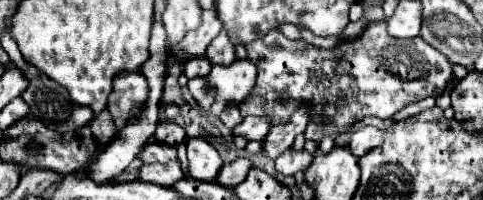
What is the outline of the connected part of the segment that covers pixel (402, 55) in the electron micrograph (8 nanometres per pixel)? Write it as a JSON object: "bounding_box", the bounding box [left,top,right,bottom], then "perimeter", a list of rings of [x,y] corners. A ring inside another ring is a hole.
{"bounding_box":[240,21,454,141],"perimeter":[[[386,21],[370,23],[360,37],[352,41],[344,41],[338,47],[328,51],[312,47],[302,39],[292,41],[284,37],[280,31],[270,31],[266,37],[248,43],[246,51],[248,51],[248,59],[258,67],[258,79],[252,95],[248,95],[244,103],[240,103],[240,113],[244,117],[270,115],[272,125],[278,125],[278,123],[286,123],[302,103],[308,103],[312,117],[306,127],[306,139],[314,139],[314,141],[320,141],[320,135],[340,133],[364,117],[392,119],[392,115],[398,113],[408,103],[414,103],[426,97],[440,97],[446,85],[454,79],[452,63],[448,63],[448,59],[444,59],[440,51],[436,51],[434,47],[428,47],[428,43],[424,43],[422,37],[412,37],[412,39],[390,37],[386,31]]]}

